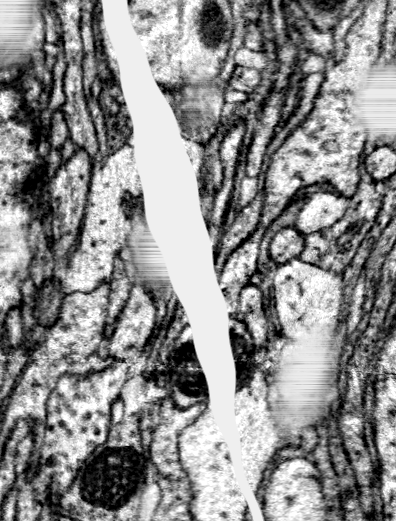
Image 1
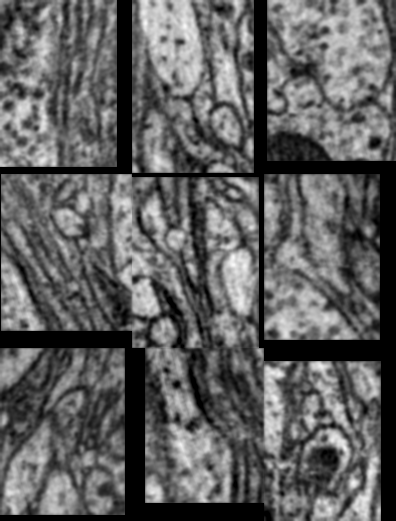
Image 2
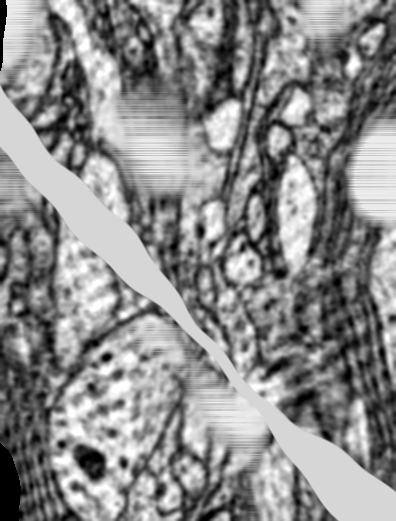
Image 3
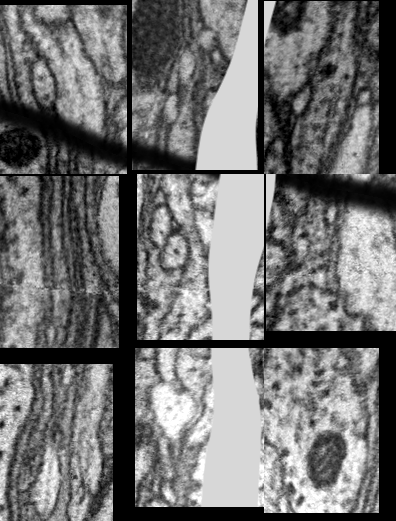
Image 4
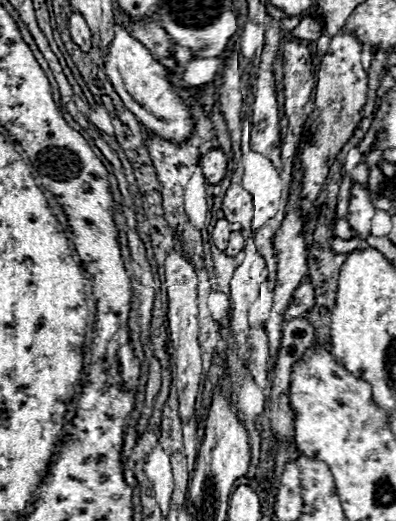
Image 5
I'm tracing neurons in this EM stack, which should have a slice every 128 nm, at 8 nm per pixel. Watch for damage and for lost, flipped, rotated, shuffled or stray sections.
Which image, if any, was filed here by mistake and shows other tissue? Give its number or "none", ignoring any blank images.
none

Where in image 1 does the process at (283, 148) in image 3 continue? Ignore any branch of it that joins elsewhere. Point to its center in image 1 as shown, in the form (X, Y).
(288, 244)

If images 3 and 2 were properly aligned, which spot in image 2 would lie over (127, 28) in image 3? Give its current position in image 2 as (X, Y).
(38, 388)

